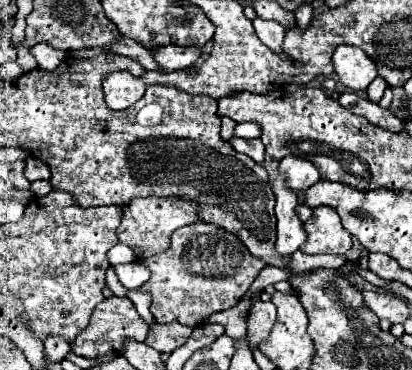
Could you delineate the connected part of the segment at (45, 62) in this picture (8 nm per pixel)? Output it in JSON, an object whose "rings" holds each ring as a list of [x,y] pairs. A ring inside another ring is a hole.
{"rings":[[[36,44],[36,46],[32,46],[30,54],[36,58],[38,68],[42,68],[42,70],[56,70],[64,62],[64,58],[66,58],[66,52],[54,50],[48,44]]]}

